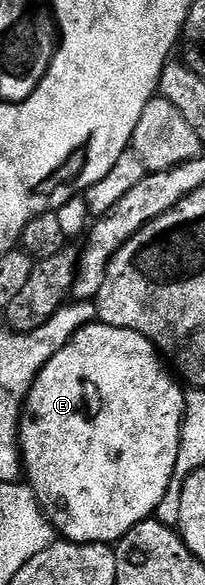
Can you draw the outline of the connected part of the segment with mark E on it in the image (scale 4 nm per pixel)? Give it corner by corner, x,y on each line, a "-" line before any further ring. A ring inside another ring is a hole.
94,323
83,326
69,340
67,347
63,347
63,351
59,351
59,355
52,357
47,367
43,367
43,371
39,371
21,415
19,426
21,464
24,480
33,490
38,503
41,504
41,510
45,512
54,530
64,540
74,541
80,545
83,543
116,543
123,535
127,535
127,531
131,531
131,527
135,527
140,521
150,520
156,514
159,503
167,495
175,471
175,459
179,459
181,422
185,420
186,390
177,386
178,378
170,372
167,365
167,370
165,370
164,364
166,365
166,362
157,346
152,345
143,335
130,329

